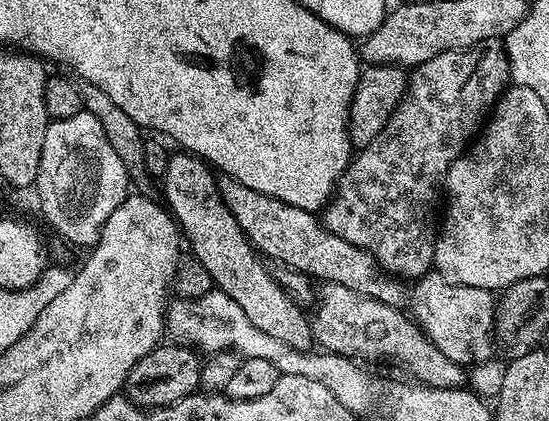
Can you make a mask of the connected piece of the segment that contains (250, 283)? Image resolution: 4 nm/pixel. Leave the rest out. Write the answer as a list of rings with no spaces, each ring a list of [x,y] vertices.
[[[183,150],[177,152],[177,156],[176,153],[169,155],[166,162],[162,200],[176,221],[187,247],[188,244],[192,247],[196,255],[193,256],[195,263],[204,267],[219,291],[230,294],[230,298],[242,306],[246,318],[250,318],[258,330],[286,342],[286,346],[294,346],[294,350],[309,351],[313,347],[314,337],[305,309],[285,294],[283,286],[271,271],[268,273],[264,269],[265,261],[246,238],[242,226],[234,222],[234,214],[230,214],[226,202],[222,202],[213,169],[195,154]]]

